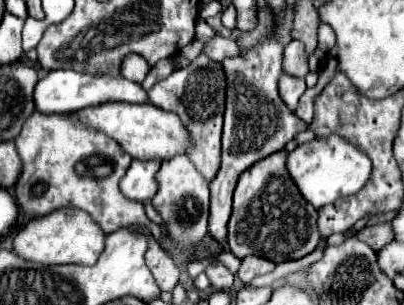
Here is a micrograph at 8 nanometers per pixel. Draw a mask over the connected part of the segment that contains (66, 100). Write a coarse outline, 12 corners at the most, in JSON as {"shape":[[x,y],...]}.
{"shape":[[48,71],[34,91],[42,113],[74,113],[126,101],[146,103],[124,77]]}

